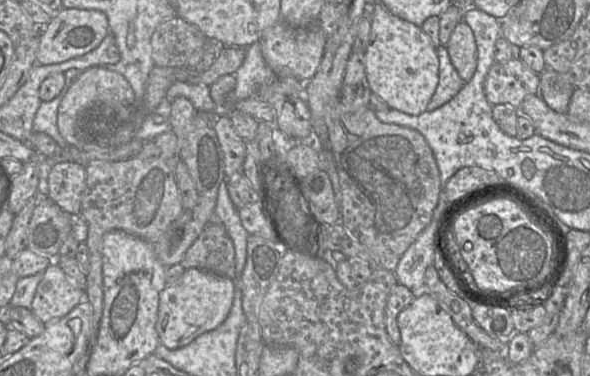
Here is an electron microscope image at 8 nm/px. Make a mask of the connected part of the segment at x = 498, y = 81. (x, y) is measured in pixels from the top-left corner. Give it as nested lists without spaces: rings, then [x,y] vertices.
[[[519,58],[494,62],[483,83],[491,105],[507,104],[519,108],[527,95],[538,94],[540,76]]]

